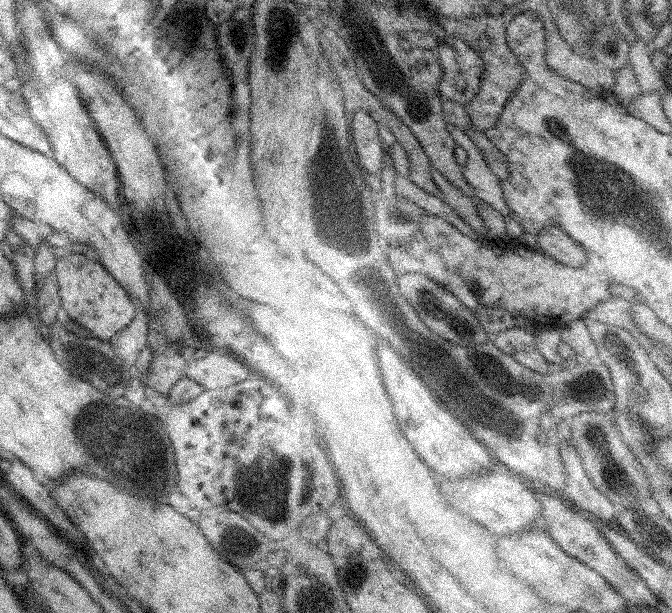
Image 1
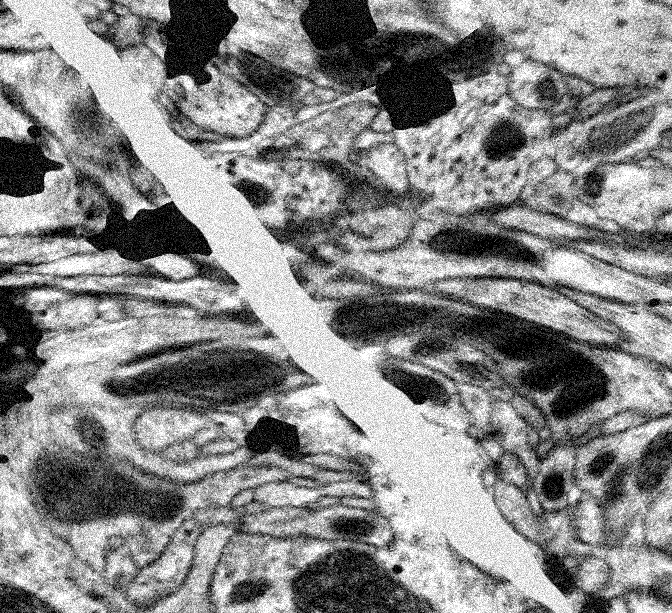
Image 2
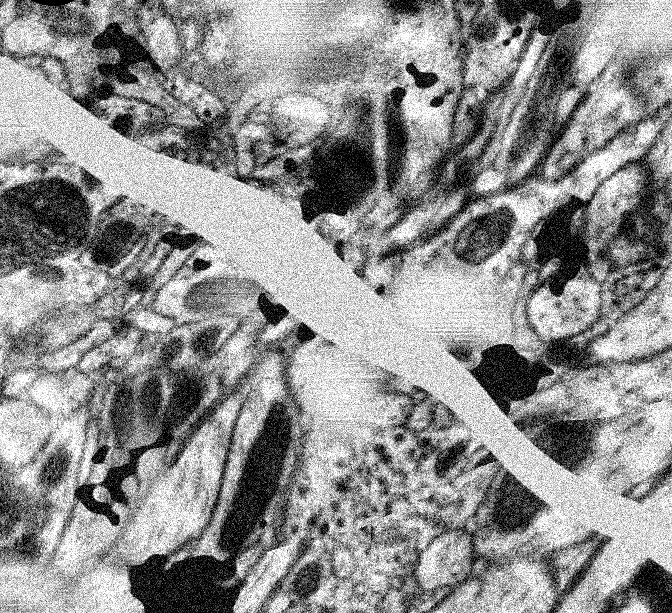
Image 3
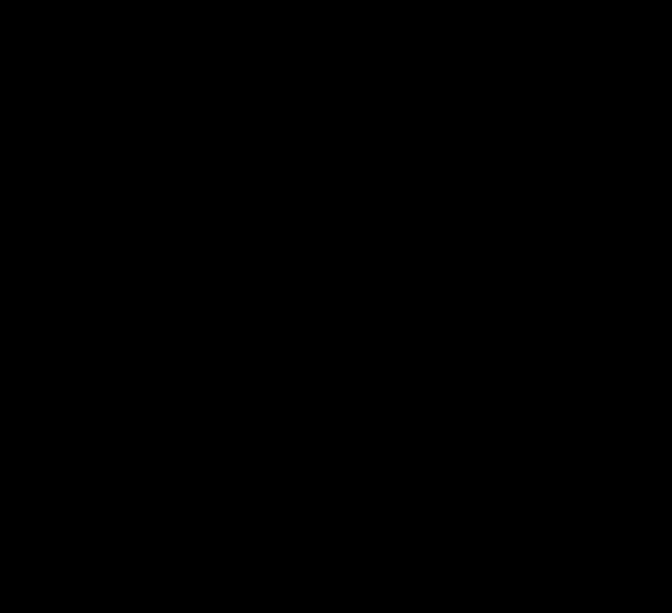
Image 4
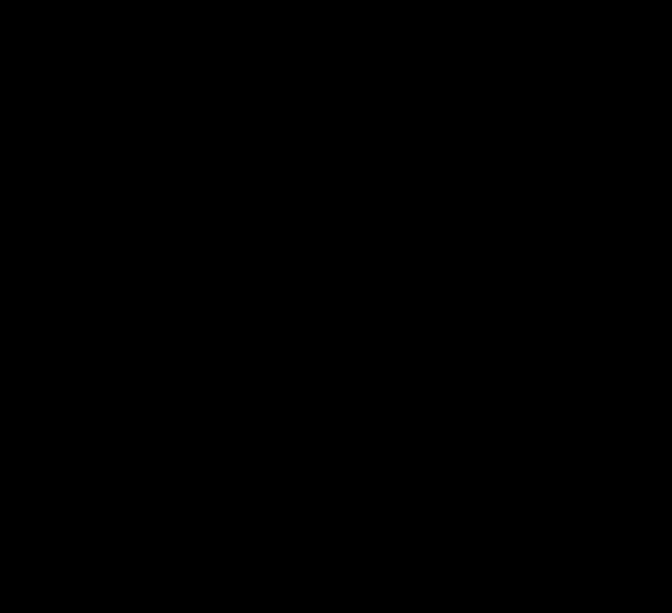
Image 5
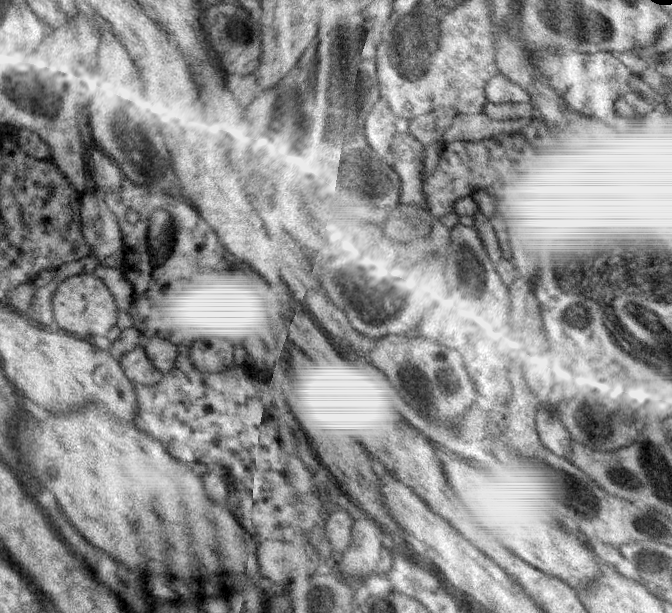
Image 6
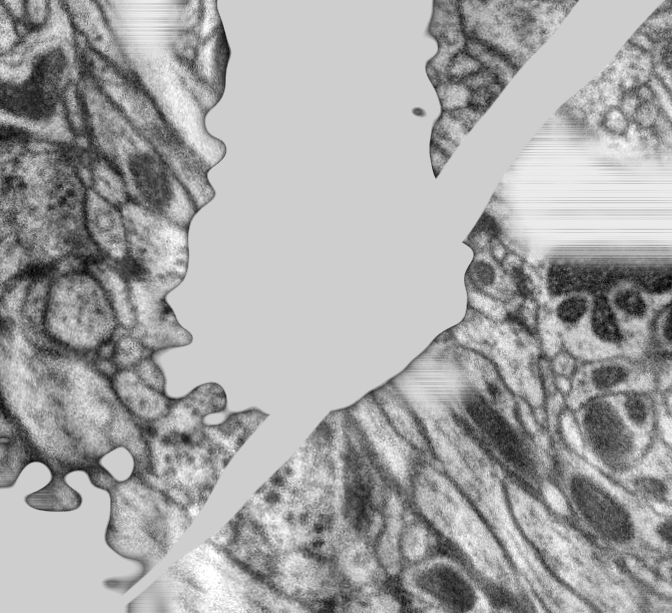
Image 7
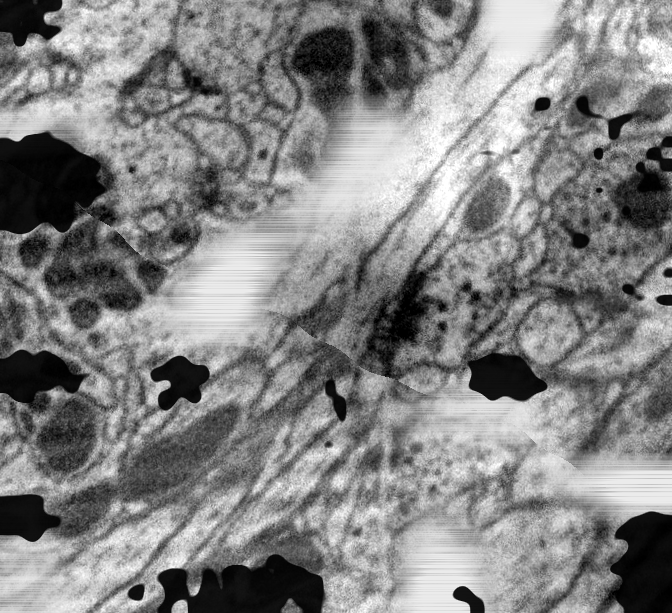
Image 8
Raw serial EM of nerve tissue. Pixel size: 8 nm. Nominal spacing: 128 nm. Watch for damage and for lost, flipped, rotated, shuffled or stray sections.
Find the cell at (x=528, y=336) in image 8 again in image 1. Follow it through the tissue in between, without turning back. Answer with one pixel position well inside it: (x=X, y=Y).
(x=87, y=292)

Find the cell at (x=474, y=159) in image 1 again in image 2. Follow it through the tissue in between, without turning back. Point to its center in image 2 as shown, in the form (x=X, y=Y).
(x=273, y=494)

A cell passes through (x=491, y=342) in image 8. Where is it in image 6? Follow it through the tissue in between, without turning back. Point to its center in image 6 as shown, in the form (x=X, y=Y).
(x=120, y=291)

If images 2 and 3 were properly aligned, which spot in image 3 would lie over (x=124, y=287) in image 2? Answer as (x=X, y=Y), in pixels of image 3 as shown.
(x=489, y=126)

